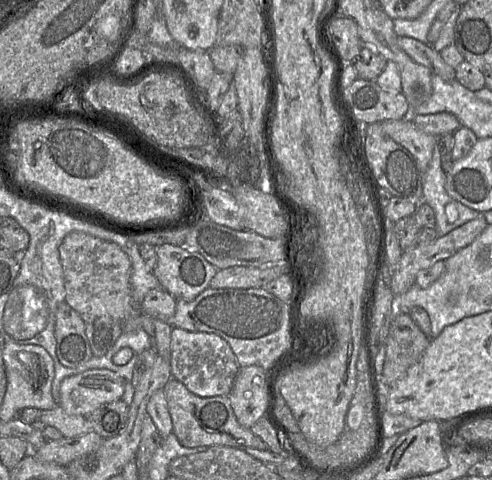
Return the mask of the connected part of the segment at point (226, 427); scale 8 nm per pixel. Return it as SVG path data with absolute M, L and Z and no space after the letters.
M171 378L163 389L172 419L173 433L182 446L189 448L229 446L268 450L261 438L238 422L228 396L199 397L174 378Z

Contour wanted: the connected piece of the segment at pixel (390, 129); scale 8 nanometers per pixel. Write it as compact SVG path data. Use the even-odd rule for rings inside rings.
M410 118L386 120L379 123L383 133L406 148L425 174L437 144L437 137L416 127Z

